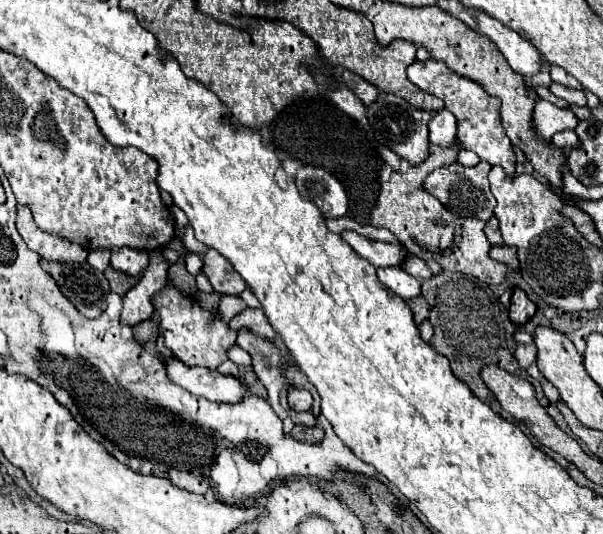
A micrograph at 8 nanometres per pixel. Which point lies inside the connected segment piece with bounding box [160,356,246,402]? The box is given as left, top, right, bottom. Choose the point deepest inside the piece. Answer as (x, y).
(204, 382)

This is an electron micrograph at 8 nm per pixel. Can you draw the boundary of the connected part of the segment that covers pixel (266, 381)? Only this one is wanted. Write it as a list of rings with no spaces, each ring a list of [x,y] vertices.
[[[238,332],[236,344],[256,356],[254,372],[256,372],[258,380],[266,386],[268,400],[270,400],[274,412],[282,420],[290,418],[294,424],[316,426],[318,420],[312,412],[294,412],[288,404],[282,404],[282,388],[288,388],[288,384],[284,384],[284,380],[280,380],[280,352],[282,350],[278,350],[274,342],[252,336],[252,332]]]

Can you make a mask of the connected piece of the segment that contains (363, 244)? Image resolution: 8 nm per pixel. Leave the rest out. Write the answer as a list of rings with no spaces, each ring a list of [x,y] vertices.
[[[344,230],[342,240],[348,242],[360,256],[364,256],[366,260],[370,260],[376,268],[378,266],[400,266],[400,262],[404,260],[404,256],[408,254],[408,250],[404,250],[402,246],[394,246],[388,242],[380,242],[380,240],[370,240],[366,236],[360,236],[354,230]]]

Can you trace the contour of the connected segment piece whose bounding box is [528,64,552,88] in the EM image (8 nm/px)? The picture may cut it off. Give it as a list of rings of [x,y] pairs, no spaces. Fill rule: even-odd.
[[[546,64],[546,68],[542,68],[542,72],[540,72],[540,74],[532,76],[532,78],[528,80],[528,84],[530,84],[530,86],[534,86],[534,88],[538,88],[538,86],[546,86],[546,88],[548,88],[548,86],[552,84],[552,80],[550,80],[550,74],[548,74],[548,72],[550,72],[548,68],[550,68],[550,66]]]

